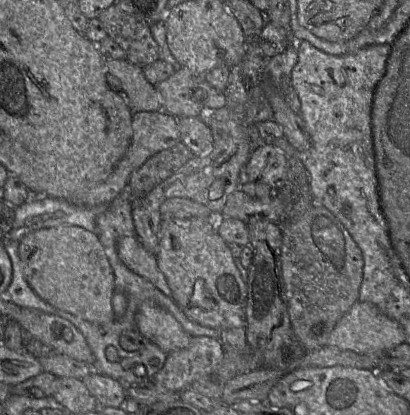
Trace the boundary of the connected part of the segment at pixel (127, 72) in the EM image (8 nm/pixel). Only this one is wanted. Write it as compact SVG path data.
M107 59L108 83L120 92L134 112L163 111L163 103L155 88L145 77L144 67L126 59Z

